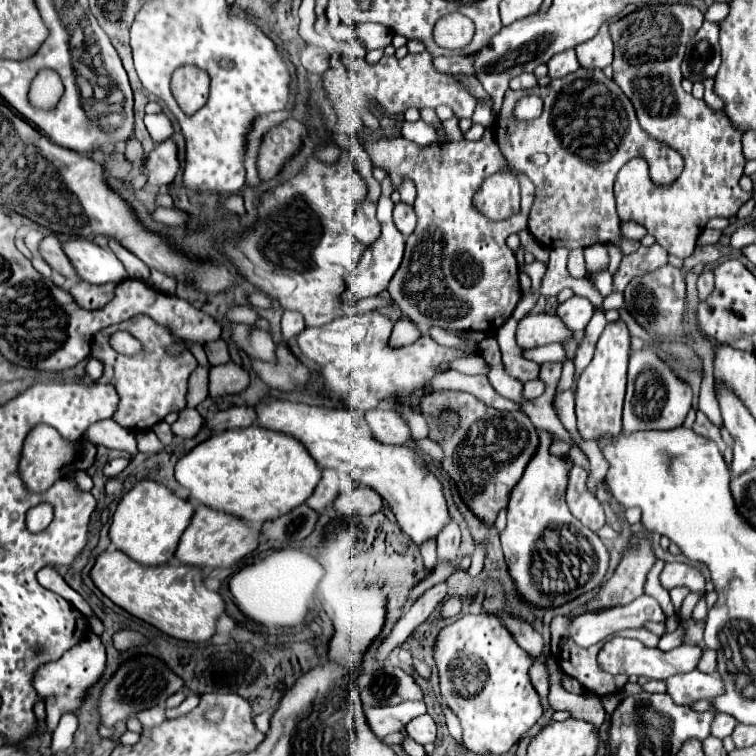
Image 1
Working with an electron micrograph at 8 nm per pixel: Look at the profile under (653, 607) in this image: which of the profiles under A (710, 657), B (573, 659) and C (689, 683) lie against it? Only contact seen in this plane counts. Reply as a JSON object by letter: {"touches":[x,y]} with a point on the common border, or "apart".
{"A":"apart","B":{"touches":[575,643]},"C":"apart"}

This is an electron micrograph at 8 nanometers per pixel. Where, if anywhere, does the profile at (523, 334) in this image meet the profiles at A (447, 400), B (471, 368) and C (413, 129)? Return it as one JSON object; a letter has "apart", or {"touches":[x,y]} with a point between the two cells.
{"A":"apart","B":"apart","C":"apart"}

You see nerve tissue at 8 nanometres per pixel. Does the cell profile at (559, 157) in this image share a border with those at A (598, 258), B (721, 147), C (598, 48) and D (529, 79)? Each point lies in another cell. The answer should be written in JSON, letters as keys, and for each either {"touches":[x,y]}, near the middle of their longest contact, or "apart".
{"A":{"touches":[596,243]},"B":{"touches":[642,157]},"C":{"touches":[591,68]},"D":{"touches":[523,88]}}

